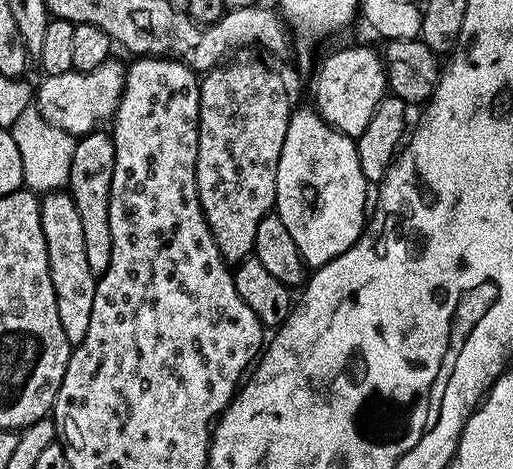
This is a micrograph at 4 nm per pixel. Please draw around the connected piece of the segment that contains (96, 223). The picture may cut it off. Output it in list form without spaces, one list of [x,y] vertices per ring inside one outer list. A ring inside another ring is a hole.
[[[101,131],[88,132],[75,143],[68,185],[69,194],[76,202],[76,210],[80,214],[80,226],[84,226],[84,251],[88,258],[88,270],[92,270],[95,278],[103,276],[112,262],[110,191],[116,166],[114,137],[109,131]]]

